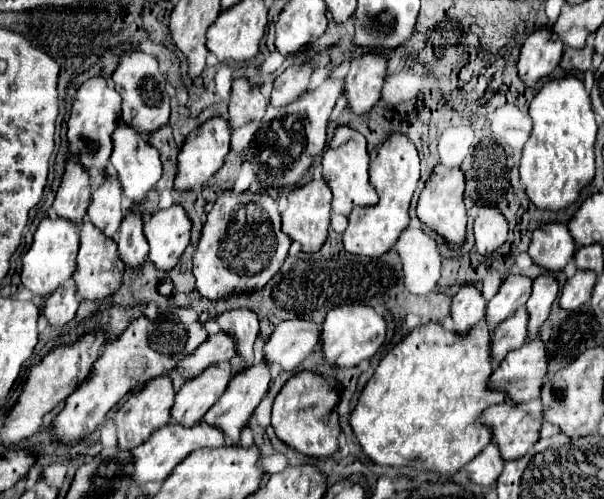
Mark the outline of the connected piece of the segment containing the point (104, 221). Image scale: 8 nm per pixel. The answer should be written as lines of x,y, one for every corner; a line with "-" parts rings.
106,174
104,182
92,192
92,200
88,206
88,216
92,224
96,224
106,236
114,236
120,228
122,220
120,200
122,200
120,182

